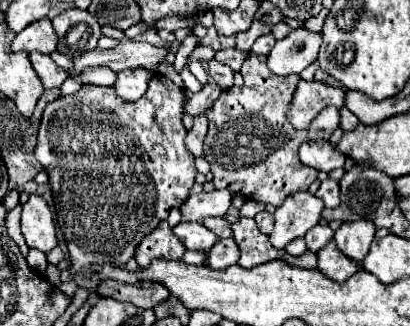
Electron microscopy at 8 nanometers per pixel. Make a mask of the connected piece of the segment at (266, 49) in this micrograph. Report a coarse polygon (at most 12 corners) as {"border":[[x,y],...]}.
{"border":[[261,35],[251,51],[257,55],[269,55],[273,45],[275,37]]}

